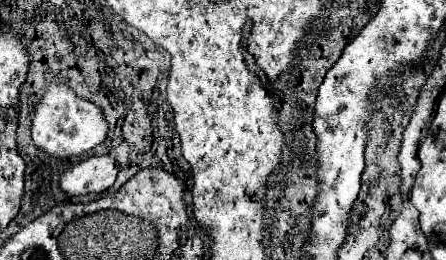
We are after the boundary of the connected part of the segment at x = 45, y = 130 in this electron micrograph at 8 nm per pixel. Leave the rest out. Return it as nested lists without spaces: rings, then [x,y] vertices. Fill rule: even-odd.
[[[51,83],[35,105],[31,137],[35,147],[53,157],[73,157],[93,149],[107,137],[107,121],[103,119],[103,113],[97,105],[77,97],[65,83]]]

